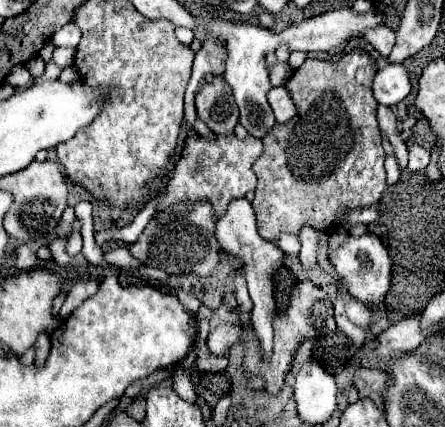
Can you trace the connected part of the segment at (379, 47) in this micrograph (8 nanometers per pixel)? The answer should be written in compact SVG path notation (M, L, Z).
M380 25L380 27L374 27L374 29L362 31L358 37L366 39L366 41L380 53L380 57L388 59L390 51L392 51L392 47L394 47L394 37L396 37L396 33L394 33L390 27Z

